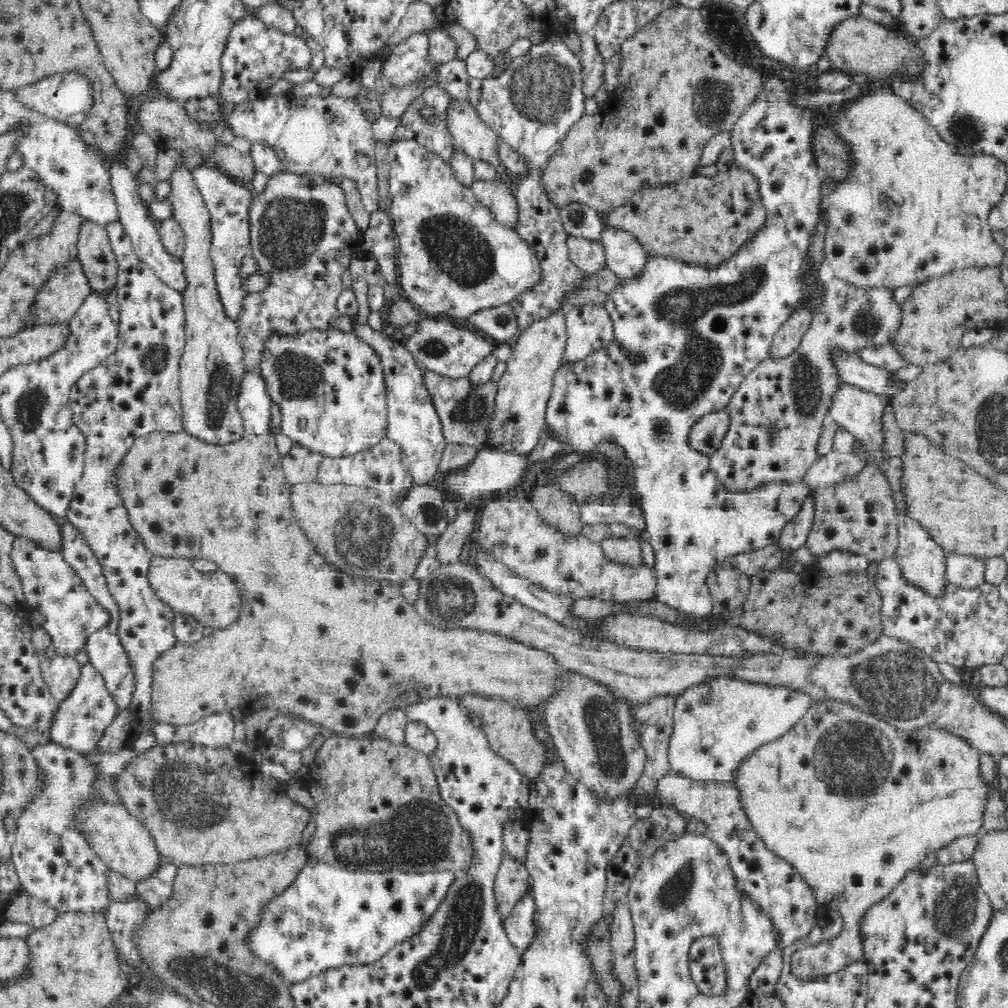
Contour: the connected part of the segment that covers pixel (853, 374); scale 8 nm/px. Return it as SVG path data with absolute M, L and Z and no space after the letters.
M842 347L833 348L833 351L831 352L831 359L836 367L839 380L850 384L855 384L866 391L875 392L880 396L882 393L886 393L886 395L888 395L888 401L890 398L892 398L894 393L900 391L900 388L902 388L902 386L897 386L897 384L891 380L890 372L887 372L883 368L866 364L866 362L864 362L858 355Z

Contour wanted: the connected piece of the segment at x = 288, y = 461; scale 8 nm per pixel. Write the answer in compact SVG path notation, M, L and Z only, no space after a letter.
M294 444L281 458L282 470L291 485L315 482L323 457L309 448Z

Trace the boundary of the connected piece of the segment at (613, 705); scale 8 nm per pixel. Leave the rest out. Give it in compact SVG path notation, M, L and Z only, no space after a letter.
M569 671L563 677L562 690L556 694L556 697L548 700L548 703L540 706L544 708L543 720L550 733L555 753L566 765L568 773L590 792L595 793L595 797L600 798L602 802L612 802L616 798L622 798L642 776L645 752L639 743L635 728L631 725L629 713L631 707L615 700L601 684Z

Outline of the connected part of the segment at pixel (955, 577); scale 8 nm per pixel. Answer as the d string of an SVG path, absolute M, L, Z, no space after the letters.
M947 555L946 578L962 588L979 588L985 582L985 560L961 555Z

